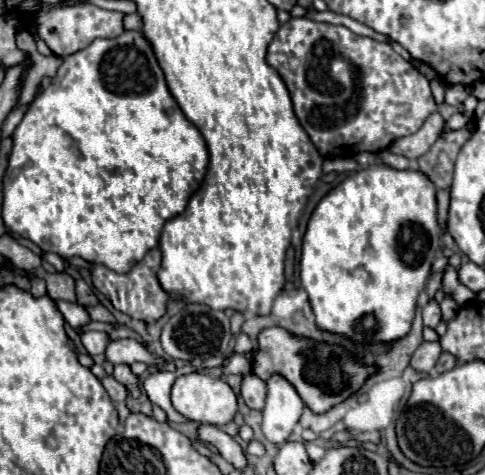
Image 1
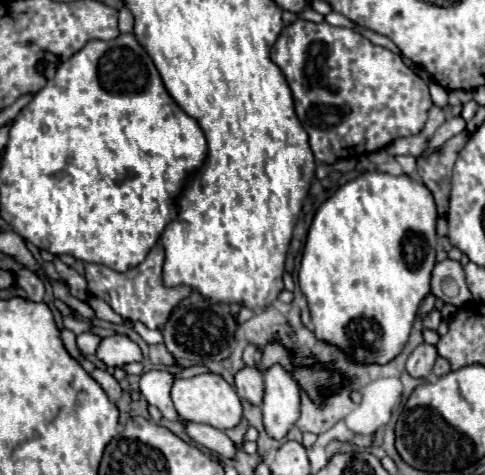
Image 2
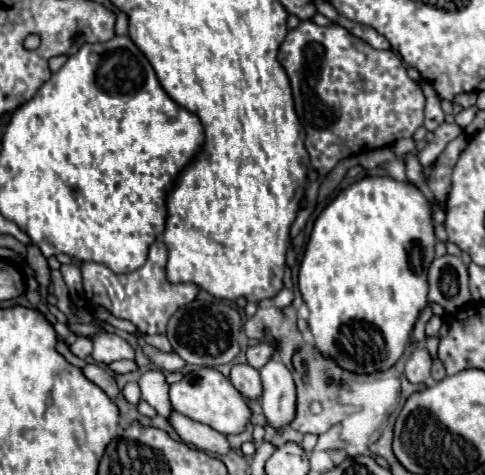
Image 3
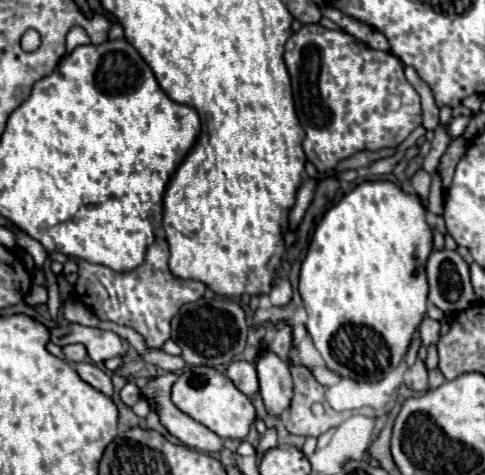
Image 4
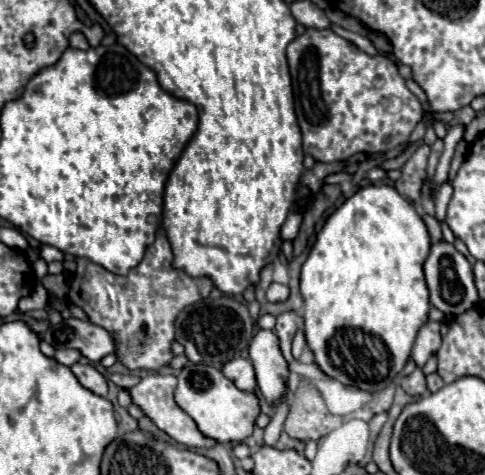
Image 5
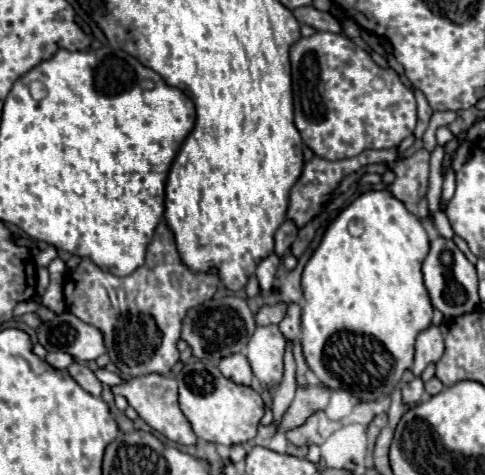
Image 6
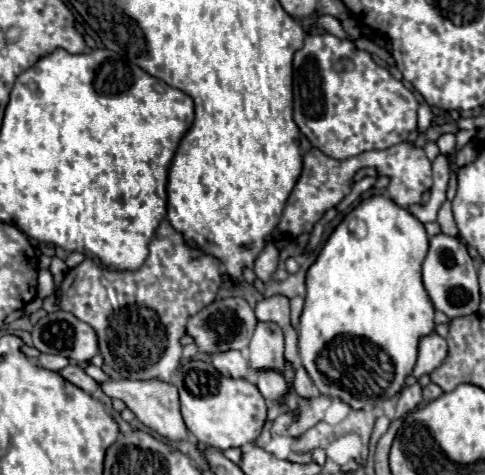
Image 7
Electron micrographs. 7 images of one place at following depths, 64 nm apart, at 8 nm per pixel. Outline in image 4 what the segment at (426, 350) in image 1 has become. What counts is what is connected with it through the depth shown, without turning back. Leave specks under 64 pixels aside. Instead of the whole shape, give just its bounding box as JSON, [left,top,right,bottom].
[404,360,428,392]

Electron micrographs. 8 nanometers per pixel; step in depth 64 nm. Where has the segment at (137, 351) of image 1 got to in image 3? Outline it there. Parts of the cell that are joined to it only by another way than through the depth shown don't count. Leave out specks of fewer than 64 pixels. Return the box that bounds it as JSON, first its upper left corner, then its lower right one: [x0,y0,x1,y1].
[88,332,134,364]

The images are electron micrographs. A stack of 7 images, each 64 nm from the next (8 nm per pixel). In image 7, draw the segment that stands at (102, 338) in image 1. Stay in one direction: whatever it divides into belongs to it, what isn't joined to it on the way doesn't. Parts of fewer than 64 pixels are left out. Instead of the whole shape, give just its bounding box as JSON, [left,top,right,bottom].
[38,354,68,370]

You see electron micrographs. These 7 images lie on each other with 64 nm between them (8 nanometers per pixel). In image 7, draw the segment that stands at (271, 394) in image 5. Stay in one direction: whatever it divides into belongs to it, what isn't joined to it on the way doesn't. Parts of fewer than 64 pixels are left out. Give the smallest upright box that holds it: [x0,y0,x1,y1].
[250,322,284,368]

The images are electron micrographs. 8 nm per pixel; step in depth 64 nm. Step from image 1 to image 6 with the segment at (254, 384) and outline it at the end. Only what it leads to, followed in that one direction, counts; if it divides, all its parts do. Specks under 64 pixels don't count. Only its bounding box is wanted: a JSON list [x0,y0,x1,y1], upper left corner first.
[218,354,252,384]

